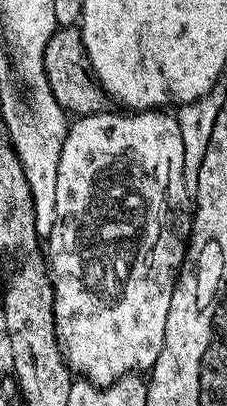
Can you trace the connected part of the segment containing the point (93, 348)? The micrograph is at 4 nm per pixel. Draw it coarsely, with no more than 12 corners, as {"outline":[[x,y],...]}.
{"outline":[[161,109],[67,125],[44,246],[66,364],[164,348],[192,196]]}

